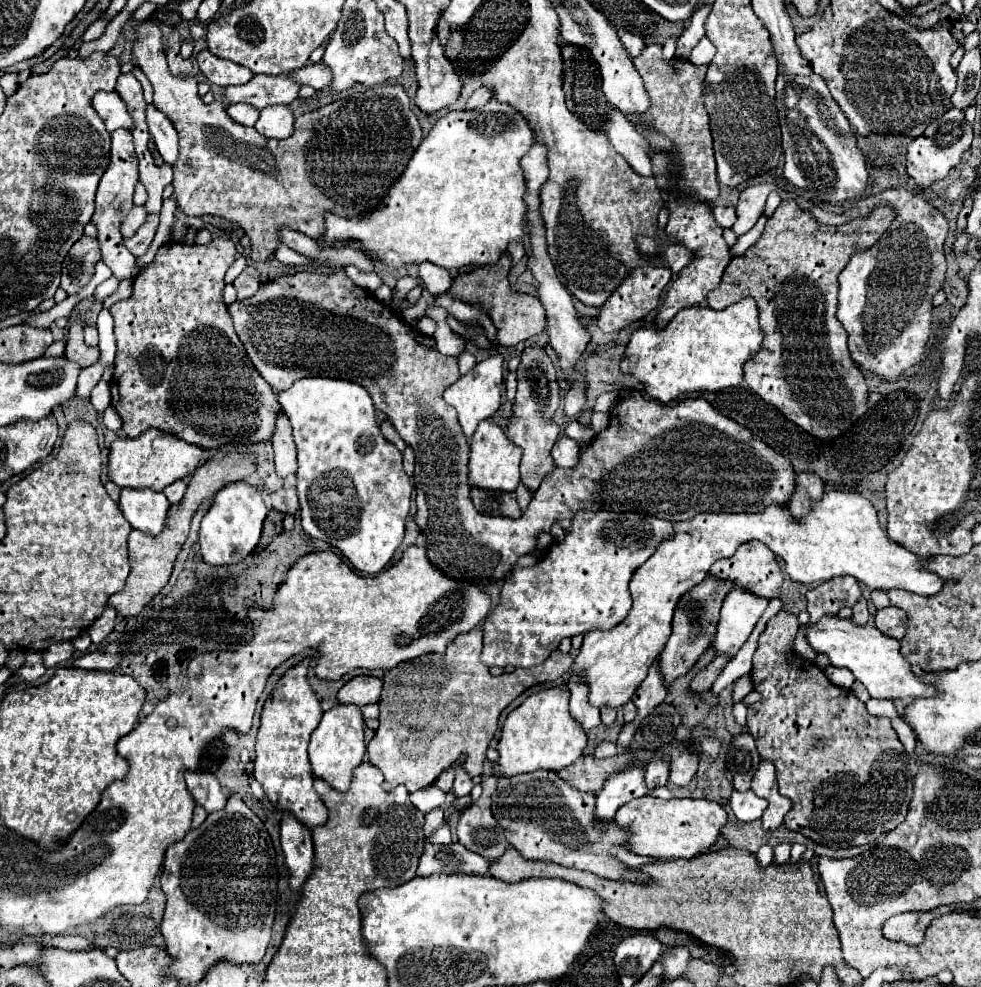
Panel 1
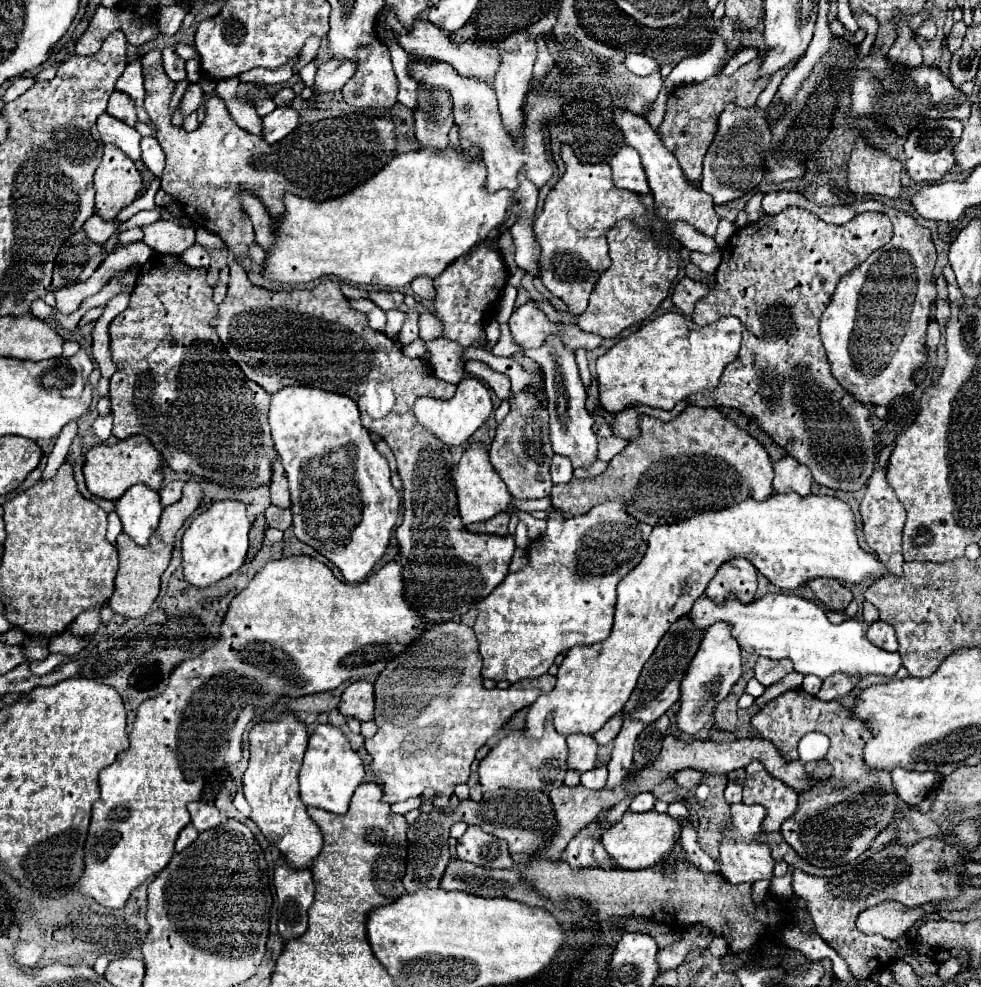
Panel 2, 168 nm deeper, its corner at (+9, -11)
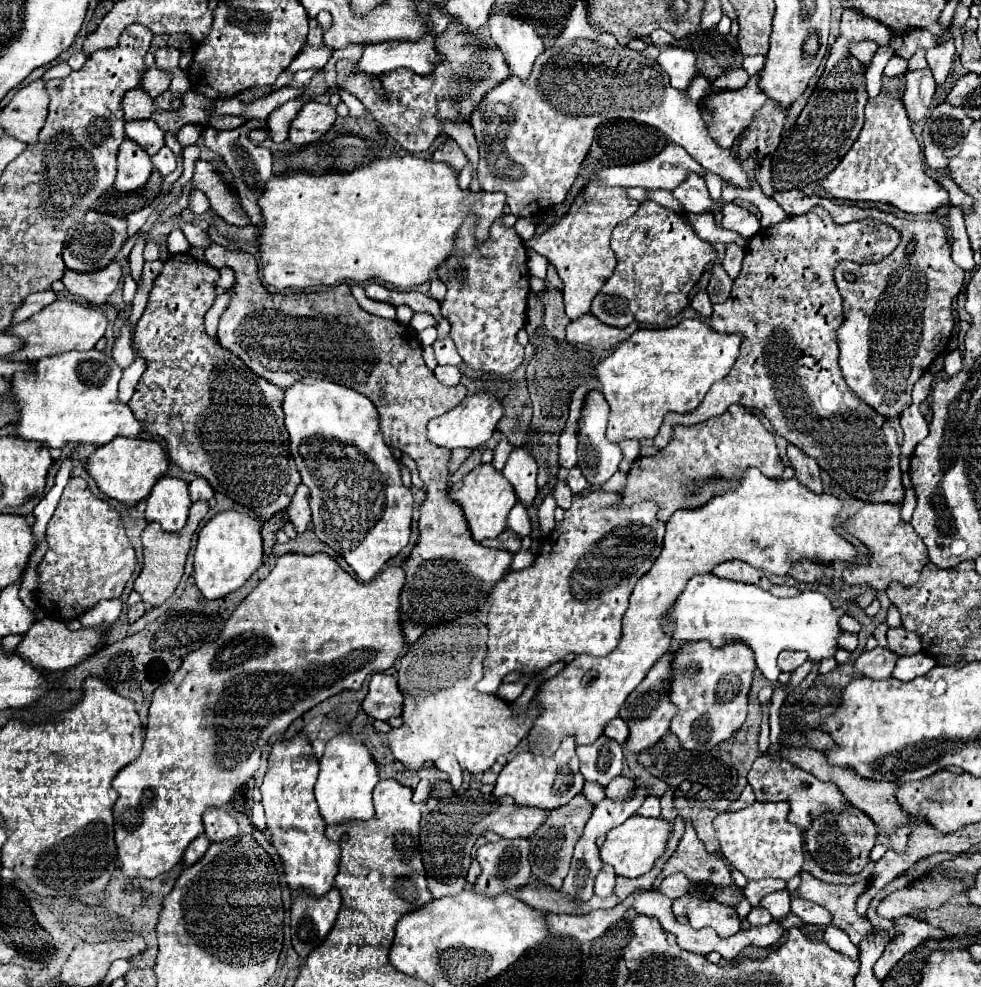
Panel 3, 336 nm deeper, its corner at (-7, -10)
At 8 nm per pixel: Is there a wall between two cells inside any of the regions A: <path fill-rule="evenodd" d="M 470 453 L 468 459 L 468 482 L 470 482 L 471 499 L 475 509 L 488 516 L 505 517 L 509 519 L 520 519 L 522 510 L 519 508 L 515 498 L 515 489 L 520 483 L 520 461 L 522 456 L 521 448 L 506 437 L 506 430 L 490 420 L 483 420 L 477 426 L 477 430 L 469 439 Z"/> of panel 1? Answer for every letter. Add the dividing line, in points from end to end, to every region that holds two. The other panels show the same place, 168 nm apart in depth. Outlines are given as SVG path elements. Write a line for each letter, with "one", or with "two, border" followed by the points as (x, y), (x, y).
A: two, border (472, 487), (477, 486), (481, 489), (493, 491), (514, 492)

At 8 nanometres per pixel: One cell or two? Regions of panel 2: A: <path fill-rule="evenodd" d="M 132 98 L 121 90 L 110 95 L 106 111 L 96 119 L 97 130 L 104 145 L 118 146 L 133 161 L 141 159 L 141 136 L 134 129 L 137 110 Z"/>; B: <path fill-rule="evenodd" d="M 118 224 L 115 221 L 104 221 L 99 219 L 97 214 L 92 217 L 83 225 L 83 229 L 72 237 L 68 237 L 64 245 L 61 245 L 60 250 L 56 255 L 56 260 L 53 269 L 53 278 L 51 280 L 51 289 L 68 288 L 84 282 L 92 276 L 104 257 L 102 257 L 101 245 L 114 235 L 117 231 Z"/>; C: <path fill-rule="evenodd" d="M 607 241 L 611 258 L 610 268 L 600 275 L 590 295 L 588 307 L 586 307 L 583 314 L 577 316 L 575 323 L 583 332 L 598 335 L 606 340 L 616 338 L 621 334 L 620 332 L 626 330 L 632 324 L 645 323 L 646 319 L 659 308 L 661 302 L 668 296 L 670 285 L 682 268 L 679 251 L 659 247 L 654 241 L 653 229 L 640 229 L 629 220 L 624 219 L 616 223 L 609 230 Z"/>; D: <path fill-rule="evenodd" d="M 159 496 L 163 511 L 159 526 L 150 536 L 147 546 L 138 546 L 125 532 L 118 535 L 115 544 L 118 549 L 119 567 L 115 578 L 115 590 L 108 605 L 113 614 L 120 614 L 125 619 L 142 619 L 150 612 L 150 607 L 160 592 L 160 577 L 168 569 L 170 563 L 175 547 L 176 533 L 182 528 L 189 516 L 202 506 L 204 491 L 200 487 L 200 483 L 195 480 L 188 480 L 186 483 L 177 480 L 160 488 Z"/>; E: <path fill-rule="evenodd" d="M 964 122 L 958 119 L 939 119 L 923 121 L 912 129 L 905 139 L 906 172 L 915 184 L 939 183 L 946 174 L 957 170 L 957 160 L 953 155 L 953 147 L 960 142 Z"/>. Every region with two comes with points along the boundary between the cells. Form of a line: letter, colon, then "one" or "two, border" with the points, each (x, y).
A: two, border (105, 112), (119, 119), (133, 127)
B: two, border (83, 229), (83, 233), (91, 241), (100, 245)
C: one
D: two, border (185, 483), (182, 486), (180, 498), (163, 508)
E: one

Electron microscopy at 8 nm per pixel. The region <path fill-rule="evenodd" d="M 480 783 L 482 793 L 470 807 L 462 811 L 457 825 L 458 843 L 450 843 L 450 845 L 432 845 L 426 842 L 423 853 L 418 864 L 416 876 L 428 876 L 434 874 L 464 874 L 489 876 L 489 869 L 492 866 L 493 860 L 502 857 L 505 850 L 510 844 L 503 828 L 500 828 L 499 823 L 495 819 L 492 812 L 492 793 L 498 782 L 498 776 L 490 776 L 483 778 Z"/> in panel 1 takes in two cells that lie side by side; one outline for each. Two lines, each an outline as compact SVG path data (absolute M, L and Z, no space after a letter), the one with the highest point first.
M492 775L482 780L479 799L470 807L465 807L458 820L458 843L485 858L497 860L510 846L492 812L492 793L495 792L498 776Z
M426 842L416 876L434 874L464 874L489 876L493 860L465 848L461 843L432 845Z

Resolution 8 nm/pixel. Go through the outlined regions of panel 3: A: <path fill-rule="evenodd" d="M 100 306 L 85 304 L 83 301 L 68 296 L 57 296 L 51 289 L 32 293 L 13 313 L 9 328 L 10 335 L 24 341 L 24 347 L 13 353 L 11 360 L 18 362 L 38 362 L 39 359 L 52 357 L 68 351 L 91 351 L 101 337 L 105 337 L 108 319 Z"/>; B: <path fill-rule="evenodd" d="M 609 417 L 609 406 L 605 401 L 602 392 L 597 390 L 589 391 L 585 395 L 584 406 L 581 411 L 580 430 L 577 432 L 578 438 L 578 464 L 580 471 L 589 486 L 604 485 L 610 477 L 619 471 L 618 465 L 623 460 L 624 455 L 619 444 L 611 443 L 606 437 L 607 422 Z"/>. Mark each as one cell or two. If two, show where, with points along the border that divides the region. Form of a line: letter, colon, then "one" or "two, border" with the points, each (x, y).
A: two, border (57, 296), (39, 311), (9, 326)
B: one

